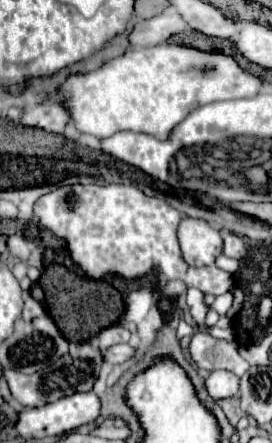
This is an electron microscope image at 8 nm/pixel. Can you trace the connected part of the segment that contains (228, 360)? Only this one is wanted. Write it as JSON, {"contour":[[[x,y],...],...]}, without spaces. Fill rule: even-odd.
{"contour":[[[192,333],[192,339],[190,339],[186,351],[188,351],[192,363],[204,371],[226,369],[226,371],[232,371],[234,375],[242,377],[250,367],[240,357],[238,345],[234,341],[214,339],[204,333]]]}

